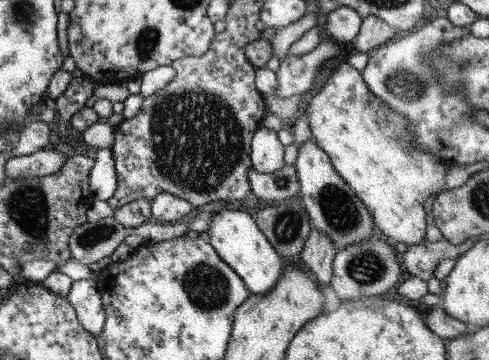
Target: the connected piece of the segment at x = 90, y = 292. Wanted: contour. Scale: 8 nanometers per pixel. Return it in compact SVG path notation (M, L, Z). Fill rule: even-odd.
M91 278L73 281L67 298L75 306L80 323L97 339L106 325L106 308L100 303L96 283Z

